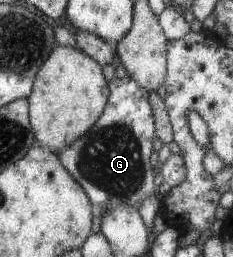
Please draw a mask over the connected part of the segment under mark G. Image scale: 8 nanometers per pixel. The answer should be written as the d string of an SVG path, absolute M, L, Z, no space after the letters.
M128 76L121 80L113 77L108 89L107 102L99 118L83 136L76 138L55 155L90 200L93 213L91 233L100 232L102 214L110 208L124 202L137 209L143 199L157 190L153 184L156 170L149 162L155 137L155 122L148 100L149 91Z

